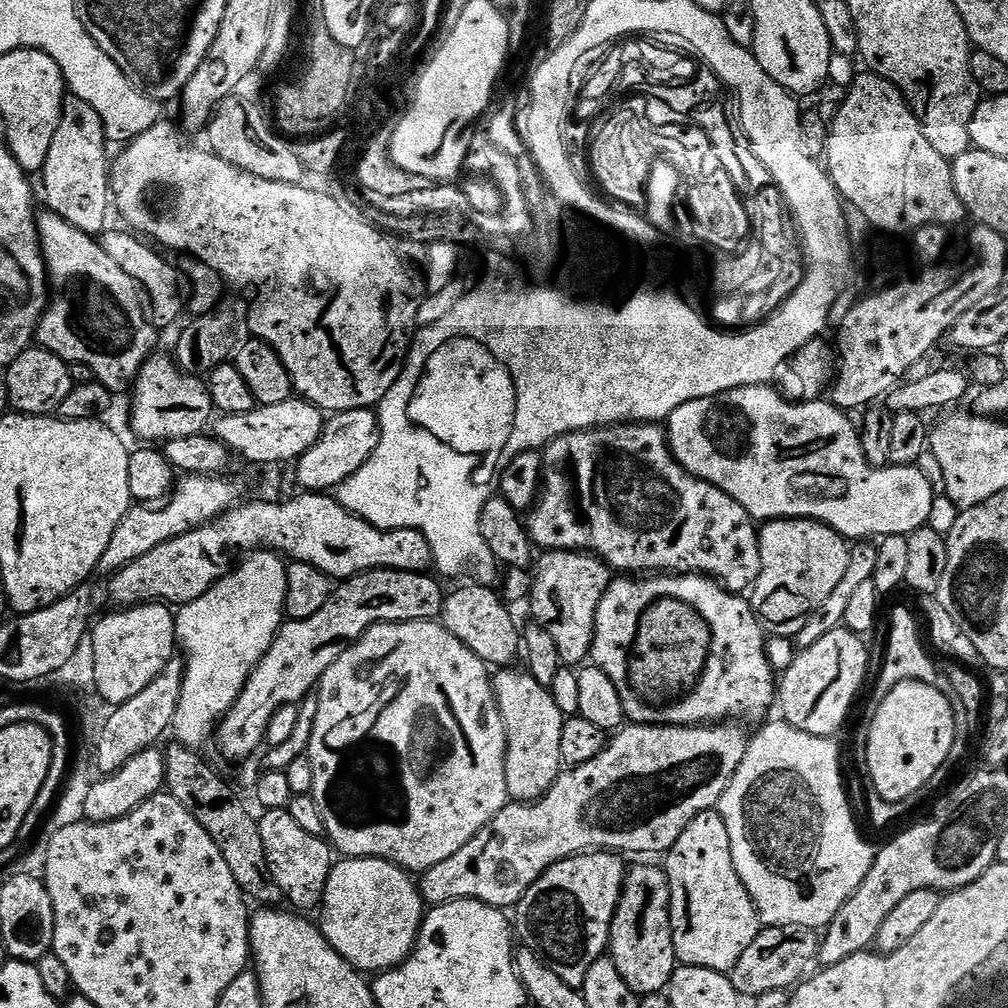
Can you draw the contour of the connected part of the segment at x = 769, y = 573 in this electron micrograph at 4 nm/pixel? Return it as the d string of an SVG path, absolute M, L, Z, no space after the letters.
M769 520L759 529L762 570L750 589L752 613L769 637L794 638L810 614L842 582L849 541L816 520Z

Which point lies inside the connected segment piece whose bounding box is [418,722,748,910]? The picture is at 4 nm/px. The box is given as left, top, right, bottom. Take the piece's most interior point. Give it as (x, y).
(637, 795)

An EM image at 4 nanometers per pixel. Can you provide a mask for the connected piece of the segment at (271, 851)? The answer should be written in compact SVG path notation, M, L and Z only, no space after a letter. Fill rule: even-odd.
M287 808L264 812L258 821L269 872L273 876L273 882L281 888L283 899L292 903L289 905L293 909L304 914L308 914L311 908L312 911L319 909L324 903L326 882L334 863L331 843L324 836L315 836L299 828L294 818L290 818Z

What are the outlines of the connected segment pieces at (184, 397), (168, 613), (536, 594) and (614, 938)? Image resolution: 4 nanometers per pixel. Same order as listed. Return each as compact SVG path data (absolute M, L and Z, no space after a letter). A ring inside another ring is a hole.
M153 354L136 375L132 392L132 428L140 442L167 442L201 435L214 416L207 383L181 372L171 355ZM136 388L136 389L135 389ZM212 416L212 417L211 417Z
M163 602L154 604L142 604L139 608L125 608L123 610L116 610L113 616L108 616L97 619L94 627L91 629L90 637L94 646L94 665L95 665L95 678L97 678L97 690L99 692L99 699L106 702L109 700L109 705L115 706L126 702L130 698L134 698L134 694L138 694L141 690L146 690L146 686L150 686L150 682L154 682L154 678L158 678L158 674L166 666L166 662L170 662L177 655L178 641L176 639L176 617L173 609Z
M544 552L541 557L534 568L530 593L532 620L554 640L561 665L583 665L592 651L596 611L609 586L610 570L600 557L587 552Z
M640 864L637 868L629 867L624 878L624 889L620 895L620 901L614 914L614 922L610 926L610 938L608 939L608 952L618 966L618 974L641 997L663 993L672 975L675 974L678 961L674 950L674 938L672 937L672 899L670 898L670 886L668 874L663 867L651 868L648 864Z

